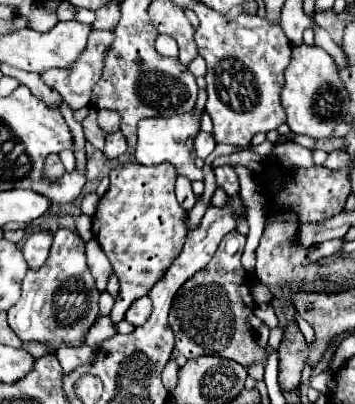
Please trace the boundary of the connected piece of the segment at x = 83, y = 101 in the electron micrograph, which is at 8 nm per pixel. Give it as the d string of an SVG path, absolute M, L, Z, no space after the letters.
M91 32L87 48L71 68L55 68L41 72L41 80L63 96L63 102L75 112L91 102L91 88L103 70L103 52L111 44L113 32Z

